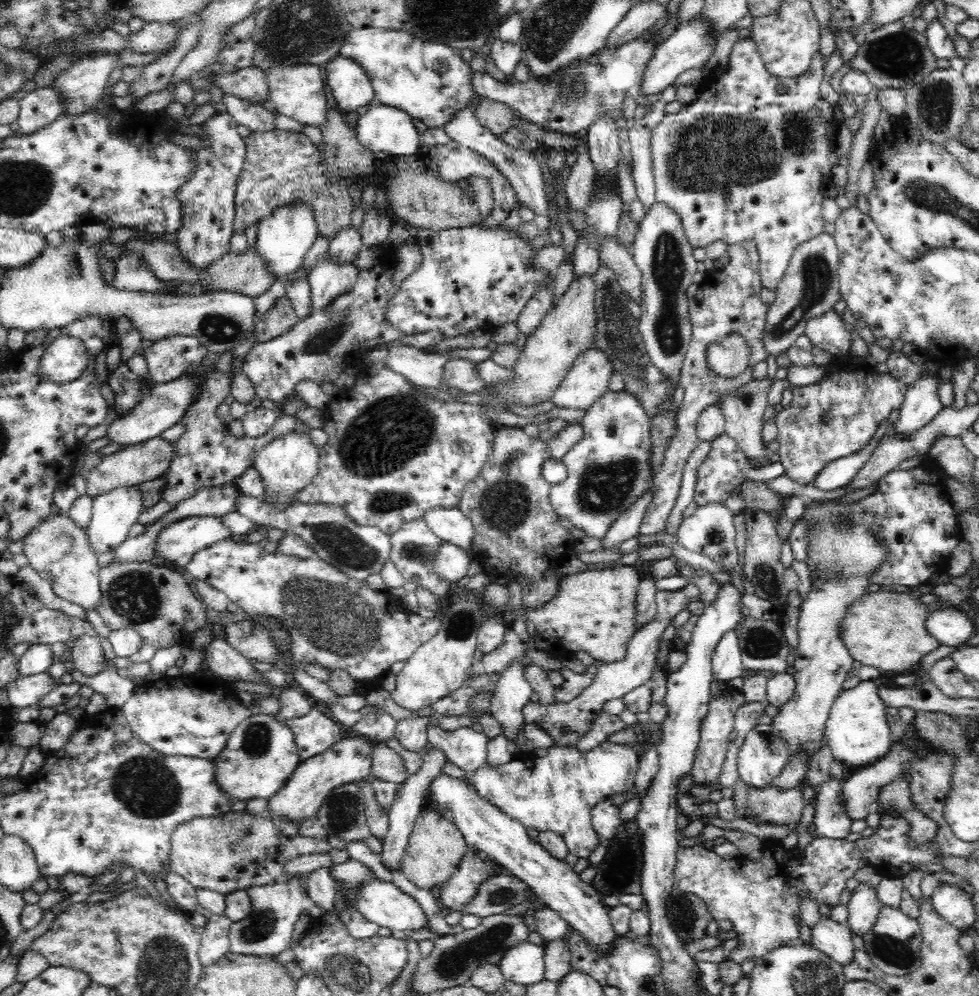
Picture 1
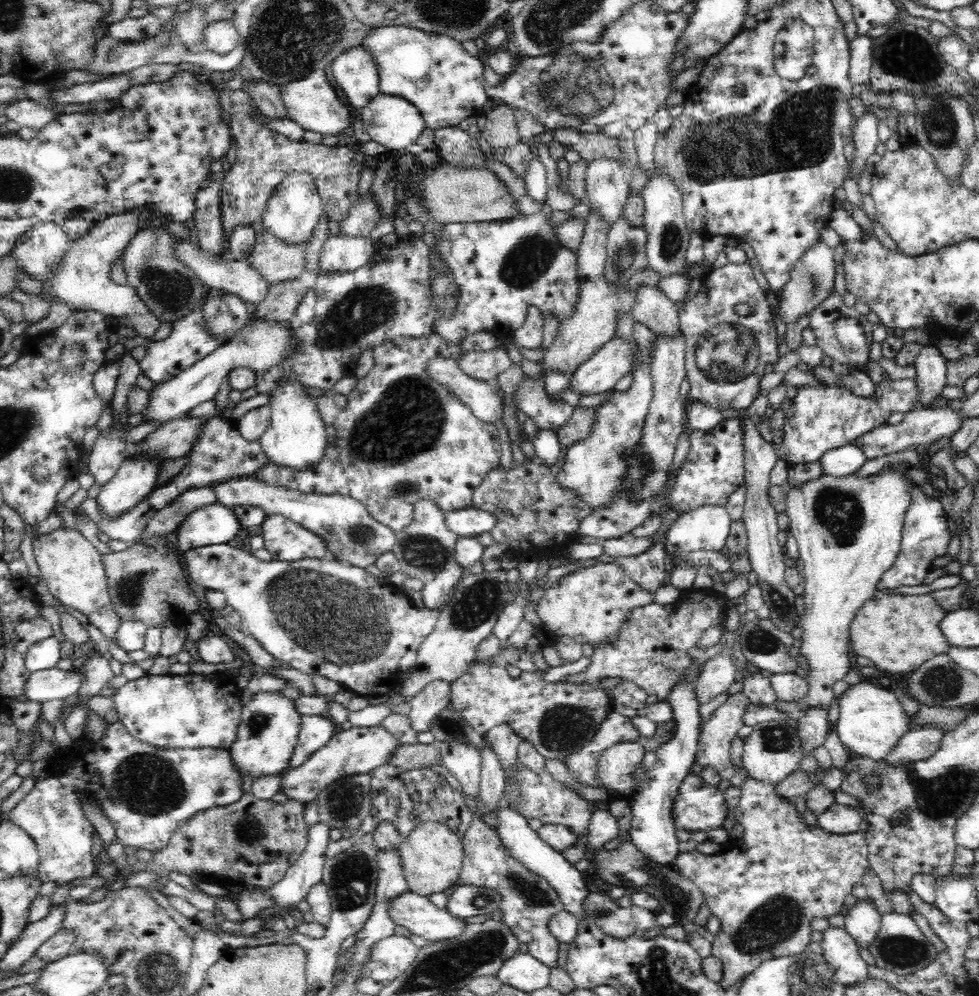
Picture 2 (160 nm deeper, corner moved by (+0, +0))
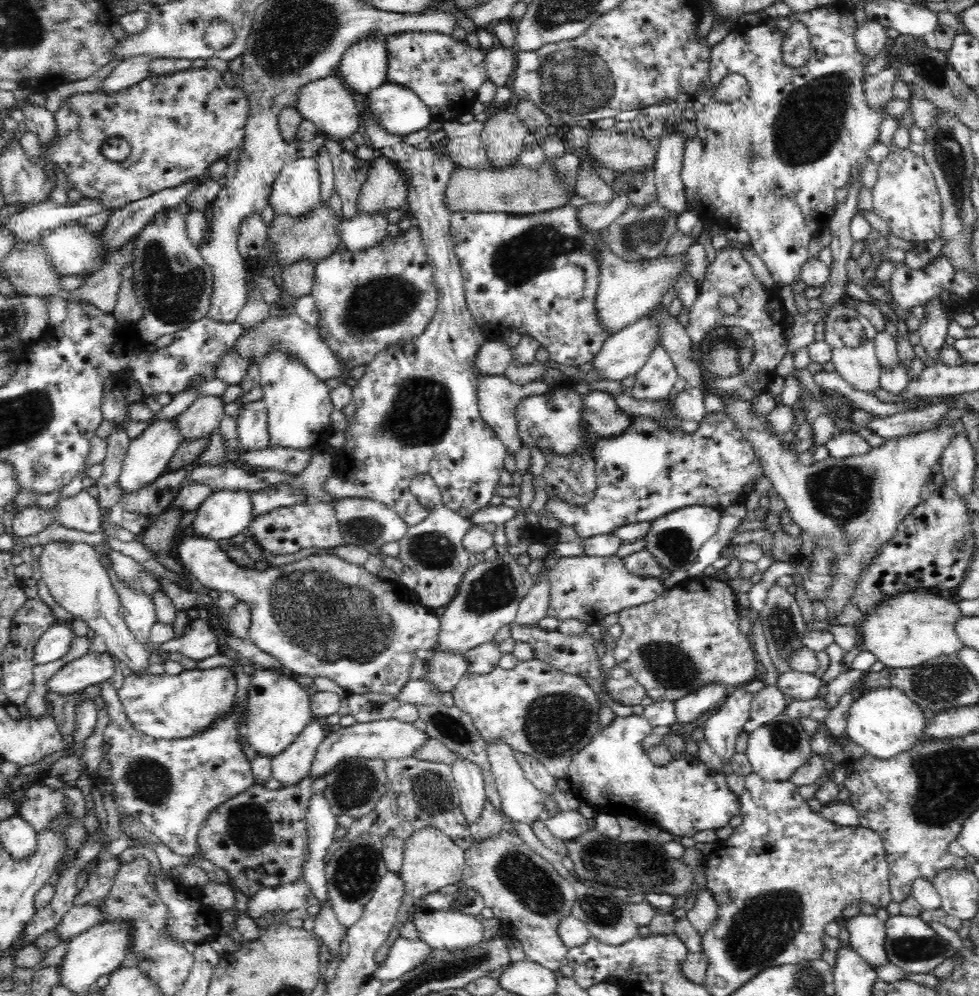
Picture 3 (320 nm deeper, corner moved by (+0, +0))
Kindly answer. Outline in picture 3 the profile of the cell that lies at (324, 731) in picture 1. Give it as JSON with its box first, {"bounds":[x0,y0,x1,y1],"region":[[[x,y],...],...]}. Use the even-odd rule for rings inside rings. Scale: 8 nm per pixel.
{"bounds":[272,718,327,787],"region":[[[318,718],[308,722],[308,726],[282,751],[282,754],[272,758],[272,778],[282,783],[284,787],[296,785],[311,772],[318,746],[327,735],[325,723]]]}

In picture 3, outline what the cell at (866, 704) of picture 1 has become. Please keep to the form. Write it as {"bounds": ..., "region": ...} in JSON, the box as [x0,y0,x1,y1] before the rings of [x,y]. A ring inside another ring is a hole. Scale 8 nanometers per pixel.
{"bounds":[844,687,928,760],"region":[[[878,687],[856,695],[848,710],[847,731],[844,736],[862,746],[866,754],[888,760],[911,750],[924,736],[928,722],[923,707],[912,701],[904,691],[896,687]]]}

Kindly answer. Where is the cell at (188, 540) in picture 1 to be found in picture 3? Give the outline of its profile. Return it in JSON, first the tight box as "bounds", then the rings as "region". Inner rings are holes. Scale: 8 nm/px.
{"bounds":[192,491,252,540],"region":[[[213,491],[197,508],[192,528],[194,535],[208,540],[232,538],[252,520],[252,493]]]}

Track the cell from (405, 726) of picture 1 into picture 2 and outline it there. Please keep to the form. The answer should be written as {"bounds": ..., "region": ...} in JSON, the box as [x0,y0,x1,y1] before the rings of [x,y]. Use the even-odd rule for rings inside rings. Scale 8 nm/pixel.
{"bounds":[408,680,451,732],"region":[[[433,680],[410,701],[408,719],[414,732],[429,730],[433,718],[451,702],[451,684],[446,680]]]}

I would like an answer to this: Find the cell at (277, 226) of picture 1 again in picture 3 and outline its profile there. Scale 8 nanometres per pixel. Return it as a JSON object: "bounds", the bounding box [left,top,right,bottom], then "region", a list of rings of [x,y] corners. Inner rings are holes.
{"bounds":[269,157,320,218],"region":[[[316,157],[297,158],[282,168],[274,181],[269,198],[269,204],[273,206],[275,215],[288,214],[300,218],[320,204],[320,173],[317,164]]]}

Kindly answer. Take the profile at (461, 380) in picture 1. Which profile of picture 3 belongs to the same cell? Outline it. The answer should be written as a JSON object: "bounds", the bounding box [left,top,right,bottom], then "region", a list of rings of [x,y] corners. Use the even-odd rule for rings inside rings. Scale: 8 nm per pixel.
{"bounds":[476,340,513,375],"region":[[[490,340],[482,344],[476,356],[476,369],[482,375],[504,375],[504,370],[513,362],[513,350],[506,342]]]}

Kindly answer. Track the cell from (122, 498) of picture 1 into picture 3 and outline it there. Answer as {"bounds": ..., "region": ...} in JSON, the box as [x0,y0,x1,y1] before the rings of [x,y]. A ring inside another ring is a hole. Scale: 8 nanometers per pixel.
{"bounds":[120,418,182,493],"region":[[[177,418],[174,420],[156,420],[144,430],[139,437],[132,439],[120,474],[120,487],[123,493],[129,493],[141,489],[153,483],[159,476],[168,472],[168,464],[176,449],[181,445],[182,433],[177,426]]]}

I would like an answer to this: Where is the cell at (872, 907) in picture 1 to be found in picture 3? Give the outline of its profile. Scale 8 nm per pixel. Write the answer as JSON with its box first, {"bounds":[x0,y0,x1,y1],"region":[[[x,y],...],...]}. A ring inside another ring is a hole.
{"bounds":[845,913,888,967],"region":[[[860,913],[845,921],[847,930],[849,931],[850,946],[864,958],[864,960],[872,967],[876,965],[888,964],[888,955],[886,955],[886,940],[885,922],[880,921],[876,915],[868,915]]]}

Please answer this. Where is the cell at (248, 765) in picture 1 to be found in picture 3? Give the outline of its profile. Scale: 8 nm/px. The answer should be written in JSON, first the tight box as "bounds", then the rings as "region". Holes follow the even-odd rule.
{"bounds":[246,667,314,760],"region":[[[256,667],[250,677],[247,688],[246,740],[256,754],[264,754],[272,760],[276,755],[282,754],[314,718],[310,711],[311,695],[305,686],[298,683],[295,675],[287,671]]]}

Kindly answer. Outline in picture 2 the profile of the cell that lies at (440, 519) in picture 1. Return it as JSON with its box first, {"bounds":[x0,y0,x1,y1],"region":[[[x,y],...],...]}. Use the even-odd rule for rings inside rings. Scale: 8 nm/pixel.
{"bounds":[444,507,496,538],"region":[[[474,507],[462,510],[444,511],[446,525],[458,538],[477,537],[482,532],[490,532],[496,526],[496,515]]]}

